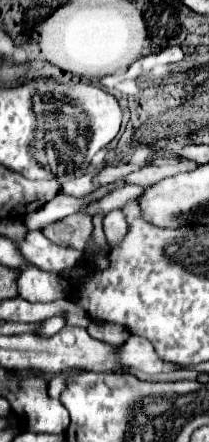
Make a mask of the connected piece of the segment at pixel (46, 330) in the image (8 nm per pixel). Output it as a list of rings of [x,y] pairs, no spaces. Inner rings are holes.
[[[51,317],[51,319],[47,319],[47,321],[43,321],[43,323],[39,325],[37,335],[39,335],[39,337],[51,337],[51,335],[59,333],[59,331],[63,329],[63,325],[65,325],[63,317]]]

